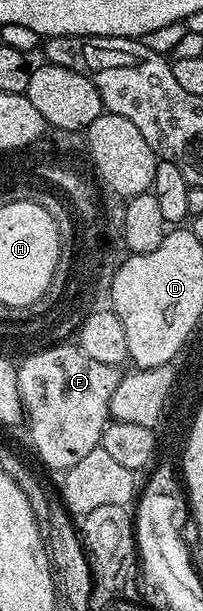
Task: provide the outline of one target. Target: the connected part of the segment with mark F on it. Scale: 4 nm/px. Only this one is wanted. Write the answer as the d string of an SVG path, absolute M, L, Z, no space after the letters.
M55 349L24 365L21 389L33 418L33 428L27 436L37 455L50 468L63 471L74 467L78 459L90 455L99 446L104 426L110 420L110 399L120 379L121 375L114 375L95 361L85 360L72 349Z

